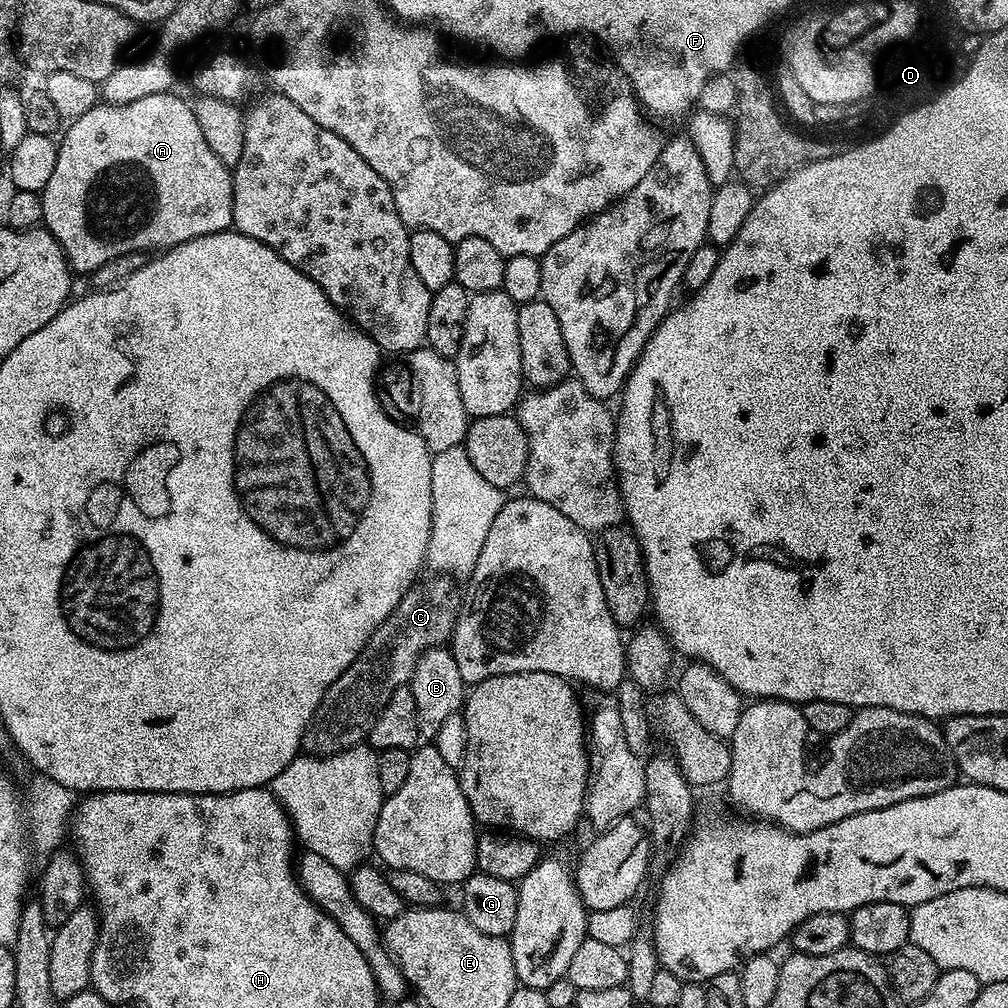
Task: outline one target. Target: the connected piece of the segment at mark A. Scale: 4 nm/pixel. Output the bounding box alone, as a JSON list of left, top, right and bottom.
[42,92,234,274]

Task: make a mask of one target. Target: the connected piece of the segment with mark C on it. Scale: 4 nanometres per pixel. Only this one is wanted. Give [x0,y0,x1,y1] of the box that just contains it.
[302,574,462,756]

